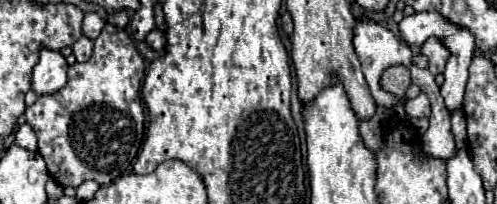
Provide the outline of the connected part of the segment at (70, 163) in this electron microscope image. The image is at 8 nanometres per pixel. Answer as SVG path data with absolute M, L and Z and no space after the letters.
M106 21L100 37L94 41L94 53L86 63L74 63L68 69L68 83L52 93L40 95L38 101L26 107L26 121L36 129L38 151L42 153L48 171L62 187L78 187L92 179L100 185L110 185L134 163L144 141L144 105L140 85L144 79L144 57L138 53L126 29Z

